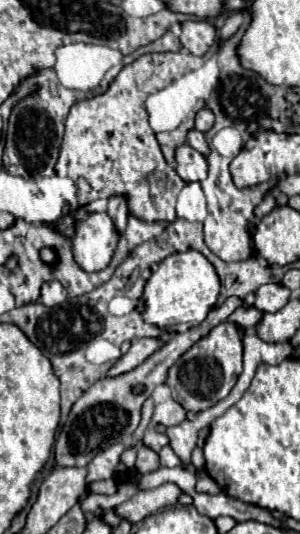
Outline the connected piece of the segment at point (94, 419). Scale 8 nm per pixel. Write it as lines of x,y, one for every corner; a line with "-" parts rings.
228,299
224,301
222,307
212,309
208,314
204,323
200,323
198,327
188,329
186,333
178,333
174,335
162,349
158,349
154,355
150,355
142,365
138,365
136,369
116,375
116,377
102,377
98,379
72,407
58,439
54,445
54,455
56,455
56,465
60,467
86,467
100,451
108,449
114,443
128,443
132,433
136,431
138,423
140,423
140,411
142,411
142,403
152,395
156,385
162,385
168,377
168,369
172,367
172,363
176,363
176,359
180,359
180,355
184,355
184,351
188,351
196,341
200,341
204,335
208,335
208,331
212,327
216,327
218,323
226,321
236,307
242,305
240,299

